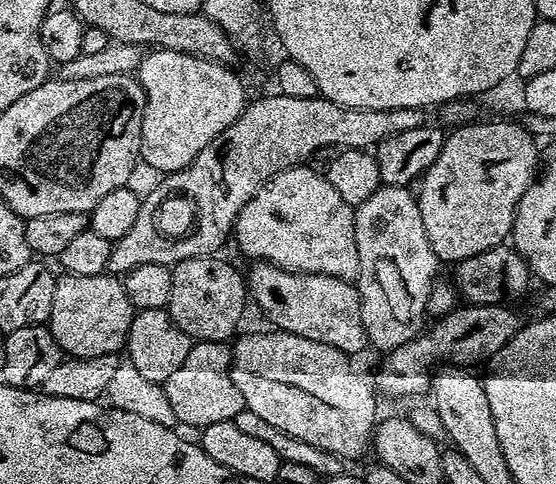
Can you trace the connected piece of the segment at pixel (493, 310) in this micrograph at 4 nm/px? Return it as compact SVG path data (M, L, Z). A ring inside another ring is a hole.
M503 303L459 305L447 315L436 318L425 333L382 356L383 364L373 378L378 394L407 400L423 397L431 386L433 369L440 365L471 369L474 363L486 364L524 326L525 319L511 307L514 306Z

